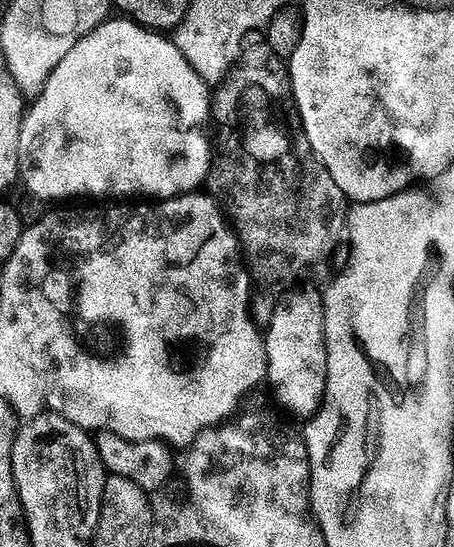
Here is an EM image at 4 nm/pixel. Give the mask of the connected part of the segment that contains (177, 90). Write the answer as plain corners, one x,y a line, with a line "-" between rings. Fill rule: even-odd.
109,16
98,28
94,28
86,36
58,60
58,64
44,81
39,94
31,99
24,111
18,132
18,175
19,185
24,185
29,195
40,198
46,204
60,204
63,198
80,198
76,200
159,200
174,198
178,194
190,194
199,191
205,185
208,176
210,149
208,138
204,135
204,122
210,118
210,86
204,82
192,68
182,52
163,33
150,30
146,26
133,22
127,16

